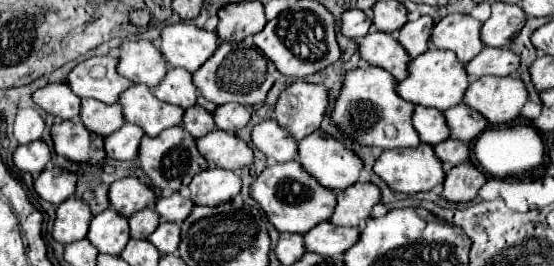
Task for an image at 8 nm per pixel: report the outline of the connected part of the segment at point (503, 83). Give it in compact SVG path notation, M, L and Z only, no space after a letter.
M482 76L466 88L462 102L480 112L490 124L506 124L520 116L526 100L526 88L518 76Z

